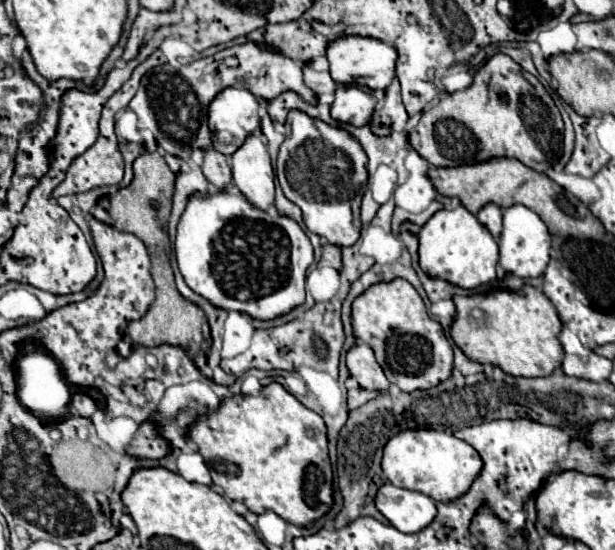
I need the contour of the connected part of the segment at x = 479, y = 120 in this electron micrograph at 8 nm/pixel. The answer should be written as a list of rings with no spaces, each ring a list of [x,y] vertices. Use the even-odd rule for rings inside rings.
[[[496,53],[476,71],[468,89],[460,91],[460,95],[458,91],[444,95],[436,105],[422,113],[422,119],[410,133],[410,145],[428,163],[438,167],[472,165],[490,157],[514,157],[534,171],[546,171],[546,167],[552,167],[562,155],[562,131],[564,123],[560,111],[542,83],[528,71],[522,71],[522,67],[518,67],[518,63],[514,63],[508,55]]]

